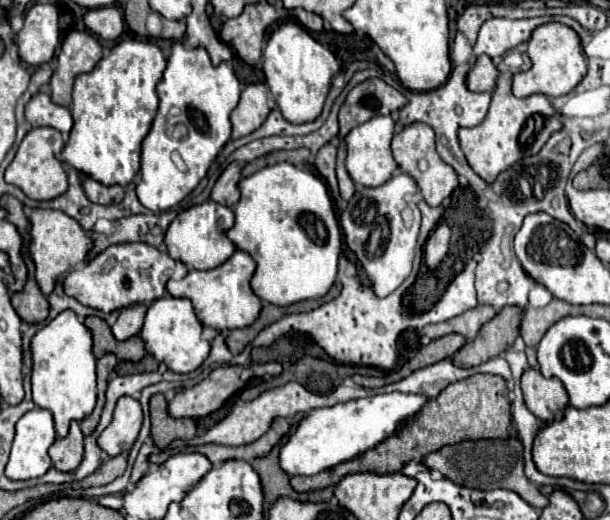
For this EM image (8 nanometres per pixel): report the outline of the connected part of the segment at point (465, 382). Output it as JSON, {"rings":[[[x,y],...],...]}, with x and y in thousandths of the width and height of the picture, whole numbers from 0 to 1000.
{"rings":[[[774,721],[767,729],[757,729],[751,737],[741,737],[731,744],[718,763],[705,767],[695,787],[675,806],[672,817],[659,821],[646,840],[633,844],[620,860],[600,867],[597,875],[554,894],[551,902],[528,906],[511,917],[479,917],[479,937],[485,944],[511,944],[511,940],[531,940],[538,933],[551,933],[561,917],[574,910],[590,906],[613,906],[613,910],[649,910],[656,906],[669,887],[695,883],[702,871],[725,863],[728,856],[754,852],[761,844],[833,844],[839,817],[839,794],[836,794],[836,767],[833,767],[833,744],[830,733],[820,721]]]}

